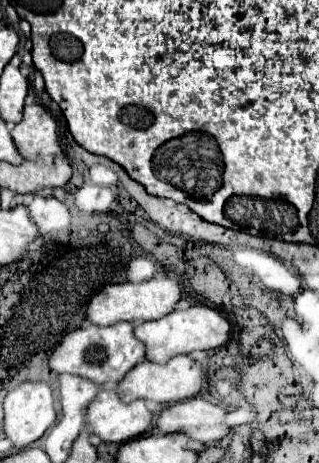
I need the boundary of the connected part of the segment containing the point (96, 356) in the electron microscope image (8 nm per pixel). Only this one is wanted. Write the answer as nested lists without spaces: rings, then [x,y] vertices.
[[[119,321],[107,327],[85,327],[85,329],[75,329],[69,331],[61,343],[55,347],[53,355],[49,357],[49,367],[55,373],[71,373],[79,375],[83,379],[89,379],[97,385],[113,381],[119,383],[125,373],[141,363],[143,357],[143,343],[133,335],[133,325],[127,321]]]

